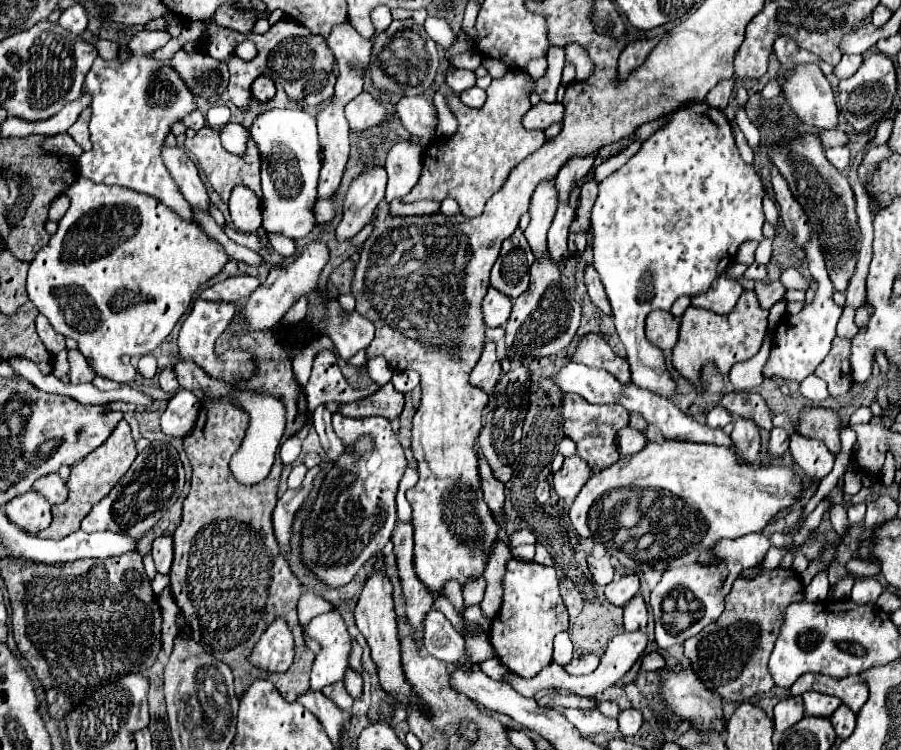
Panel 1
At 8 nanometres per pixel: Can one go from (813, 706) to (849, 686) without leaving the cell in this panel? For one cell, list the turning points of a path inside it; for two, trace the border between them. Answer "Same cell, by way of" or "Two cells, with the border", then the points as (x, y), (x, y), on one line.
Two cells, with the border (802, 696), (804, 695), (804, 693), (814, 690), (818, 693), (825, 693), (826, 695), (833, 695), (839, 697), (842, 700), (843, 704)

